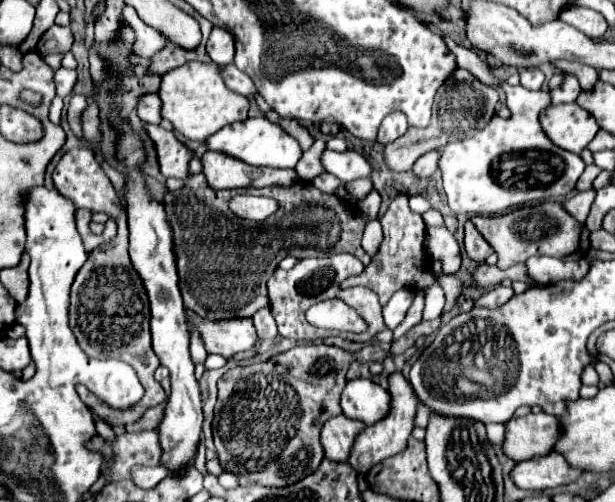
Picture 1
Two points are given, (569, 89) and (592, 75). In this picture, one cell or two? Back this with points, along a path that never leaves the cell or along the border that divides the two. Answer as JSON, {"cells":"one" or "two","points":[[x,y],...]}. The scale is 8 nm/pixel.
{"cells":"two","points":[[563,72],[571,72],[572,74],[574,74],[574,76],[578,78],[581,89],[583,91]]}

